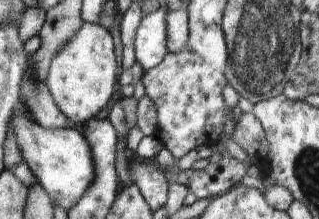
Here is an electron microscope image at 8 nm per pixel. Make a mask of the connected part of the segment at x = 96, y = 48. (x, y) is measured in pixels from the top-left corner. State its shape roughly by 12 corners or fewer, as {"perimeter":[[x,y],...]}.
{"perimeter":[[84,22],[44,80],[70,122],[115,99],[114,41]]}

